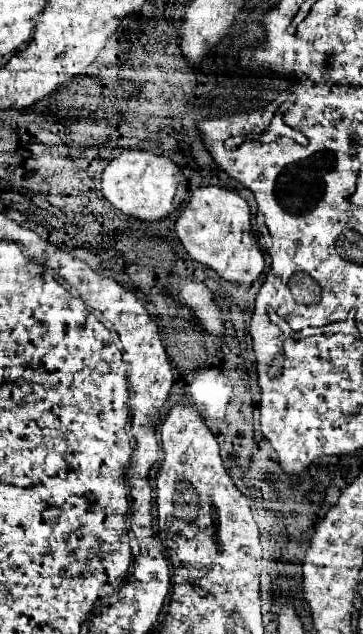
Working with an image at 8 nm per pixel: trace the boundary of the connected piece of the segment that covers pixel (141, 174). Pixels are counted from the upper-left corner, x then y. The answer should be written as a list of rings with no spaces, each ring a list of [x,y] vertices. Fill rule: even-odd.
[[[123,150],[119,158],[111,160],[101,178],[103,196],[125,216],[139,218],[143,222],[159,222],[177,210],[187,198],[185,184],[171,184],[167,176],[167,162],[161,156],[143,150]]]

